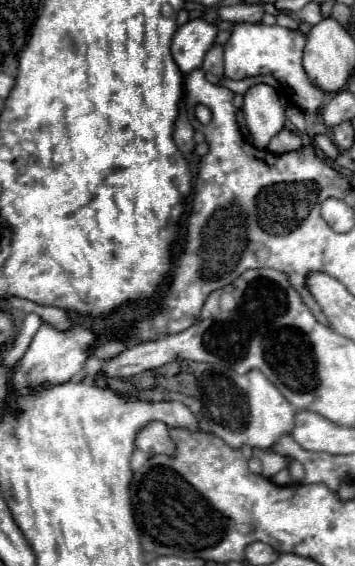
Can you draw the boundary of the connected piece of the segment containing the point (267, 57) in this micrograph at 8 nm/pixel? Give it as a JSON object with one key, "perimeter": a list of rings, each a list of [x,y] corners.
{"perimeter":[[[241,22],[231,32],[231,38],[225,44],[225,78],[243,80],[249,76],[271,74],[275,76],[283,88],[287,88],[289,100],[303,112],[319,112],[325,100],[325,92],[311,84],[307,72],[303,70],[301,58],[305,48],[305,36],[299,30],[289,30],[283,26],[265,26],[265,24],[247,24]]]}

